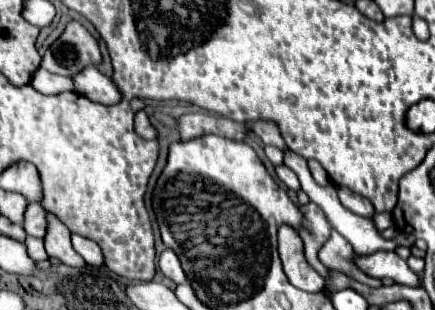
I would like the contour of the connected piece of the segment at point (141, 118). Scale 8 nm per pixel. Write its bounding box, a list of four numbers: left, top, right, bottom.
[134,111,158,139]

